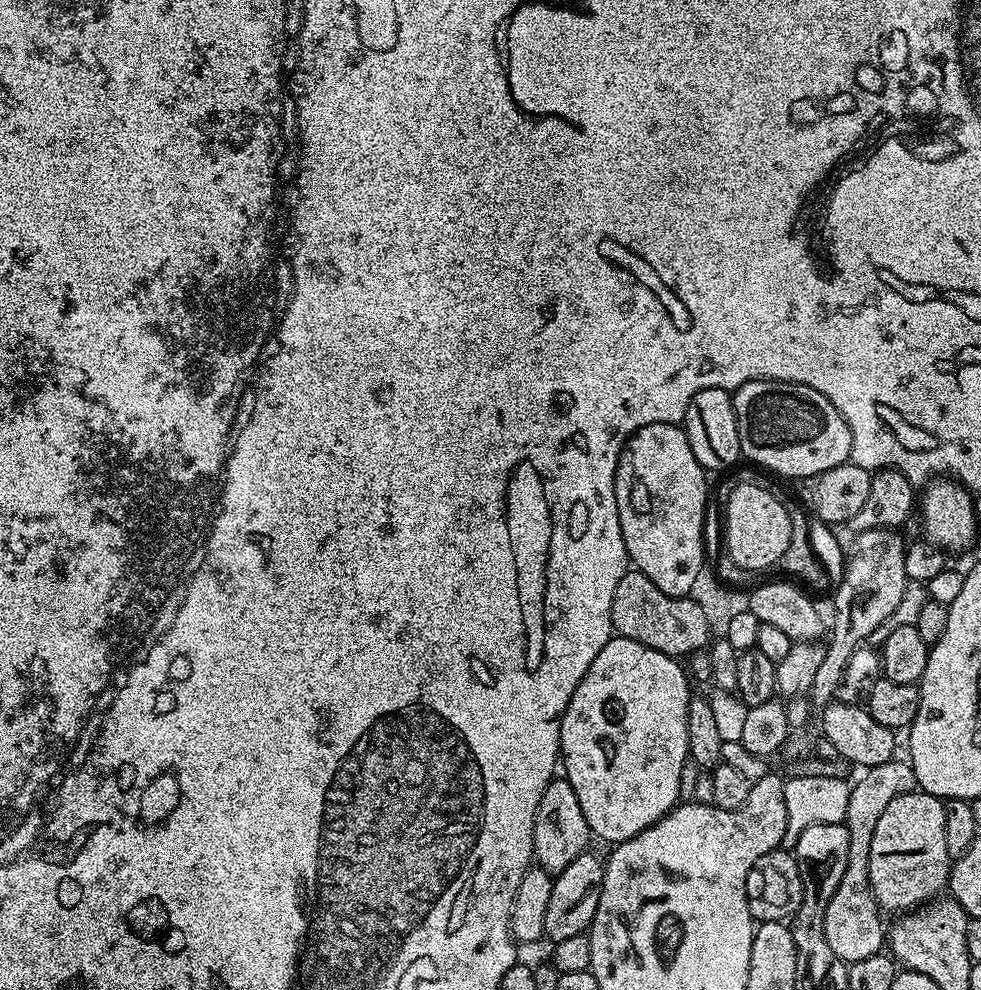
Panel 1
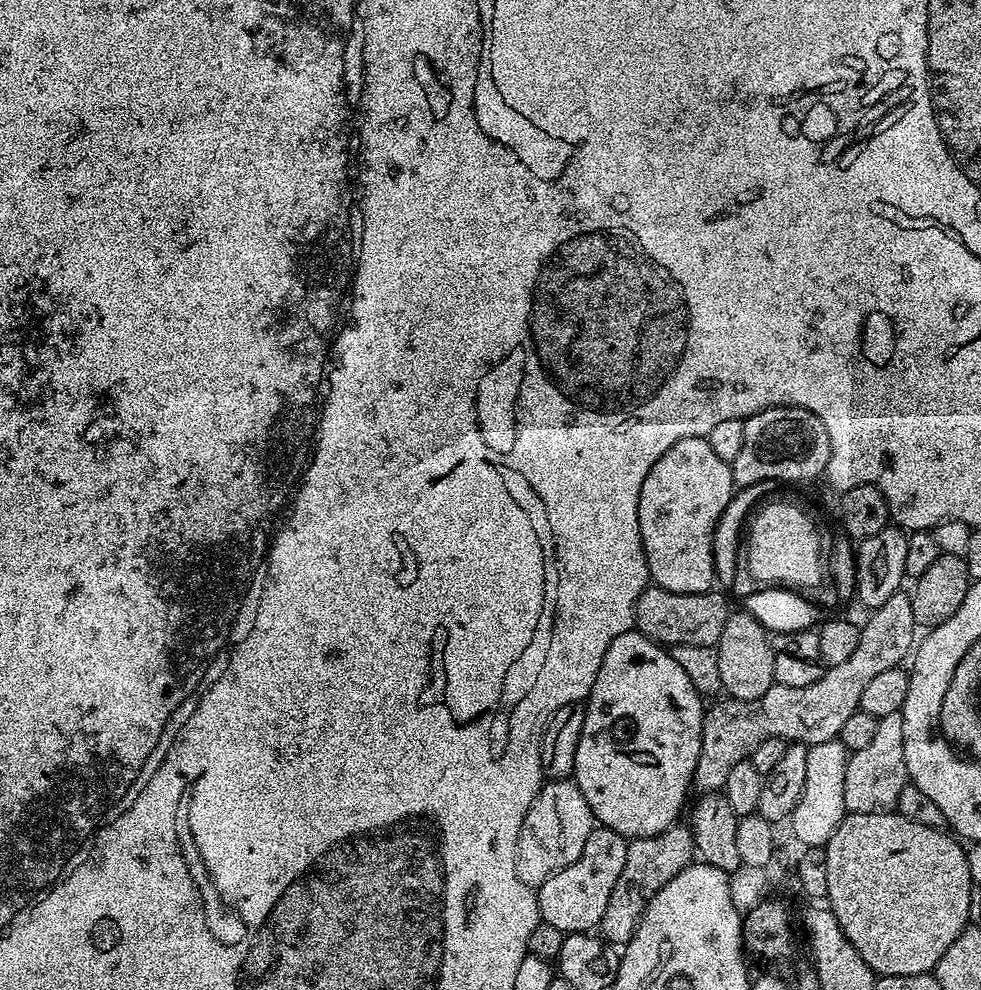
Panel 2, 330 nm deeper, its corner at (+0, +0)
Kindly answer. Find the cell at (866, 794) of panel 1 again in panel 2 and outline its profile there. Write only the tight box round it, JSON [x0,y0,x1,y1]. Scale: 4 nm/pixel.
[845,711,910,814]

